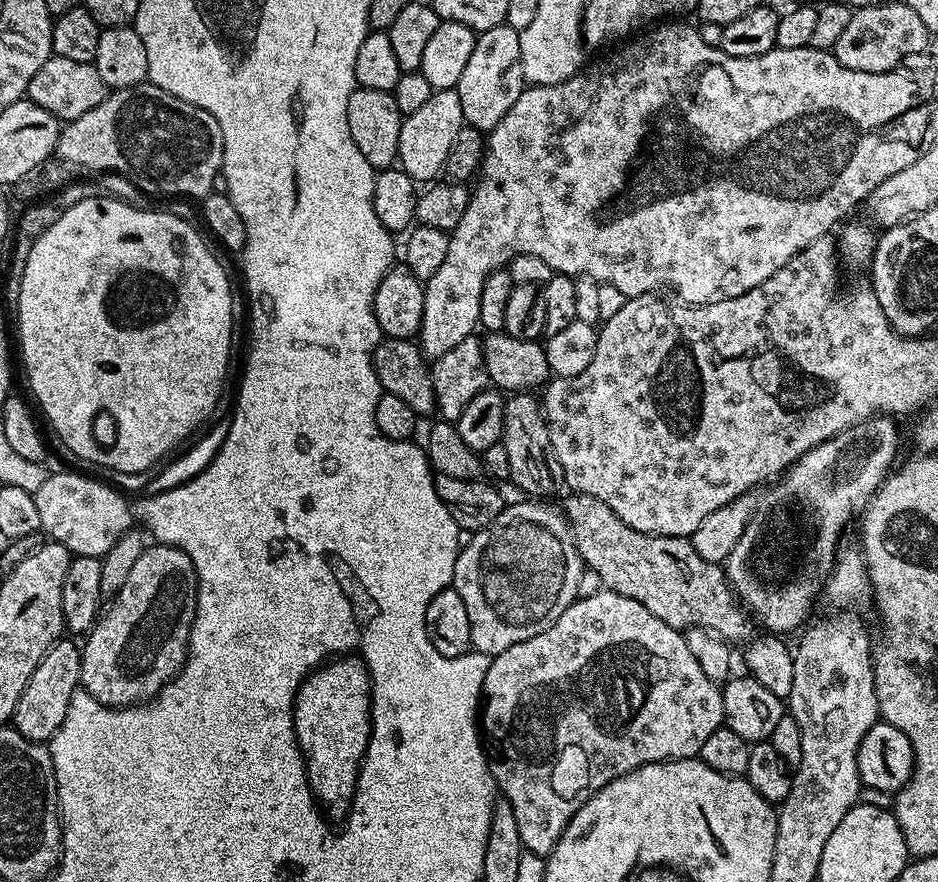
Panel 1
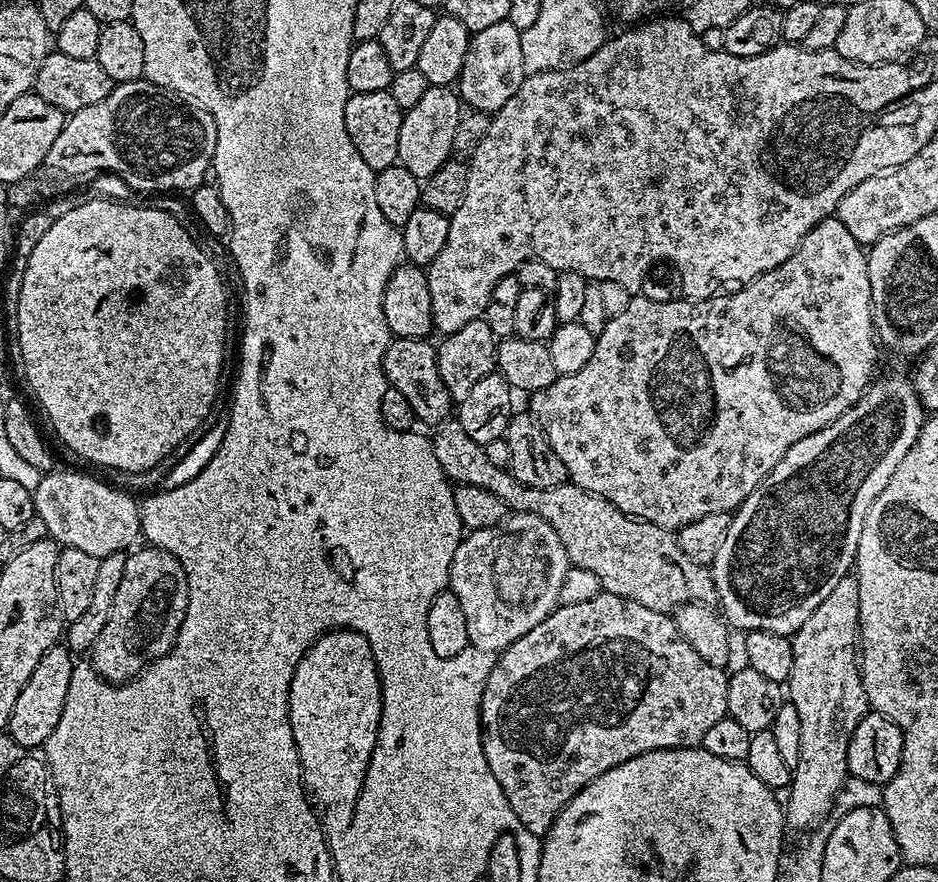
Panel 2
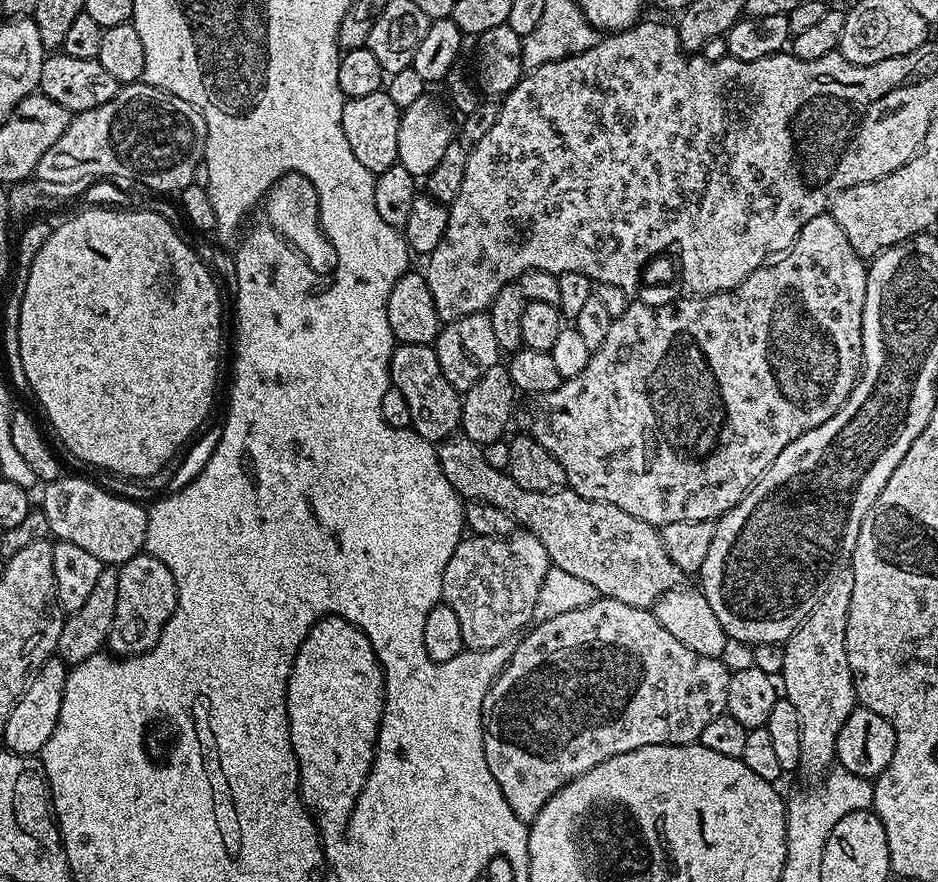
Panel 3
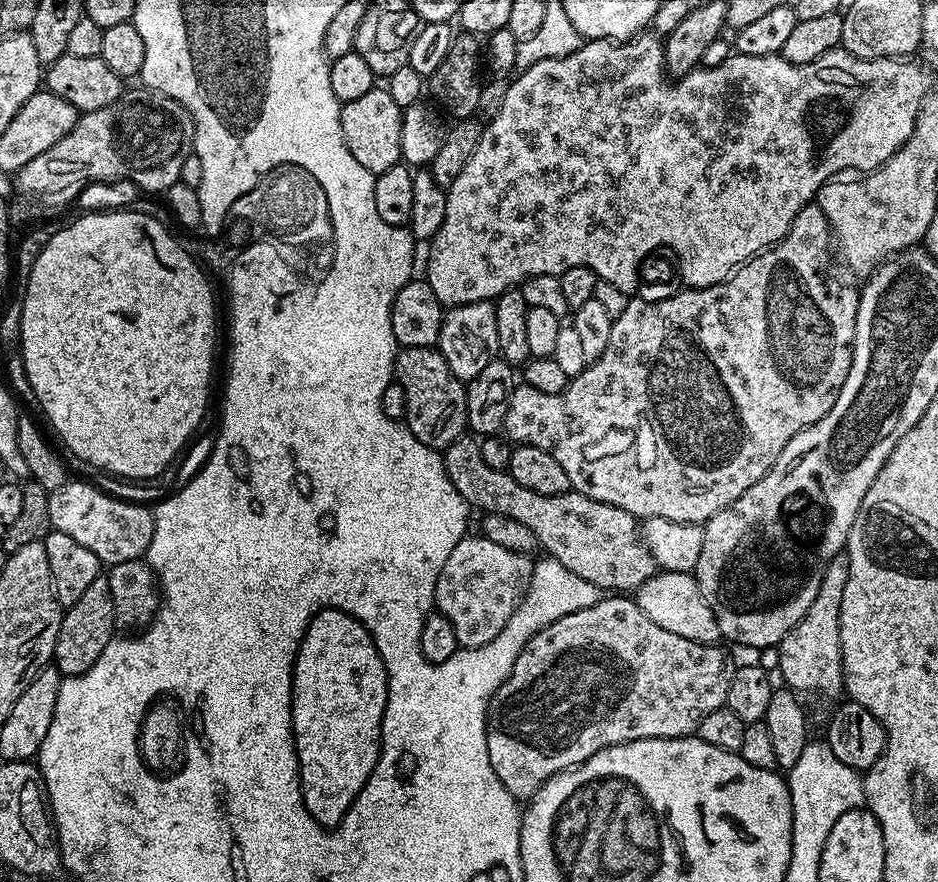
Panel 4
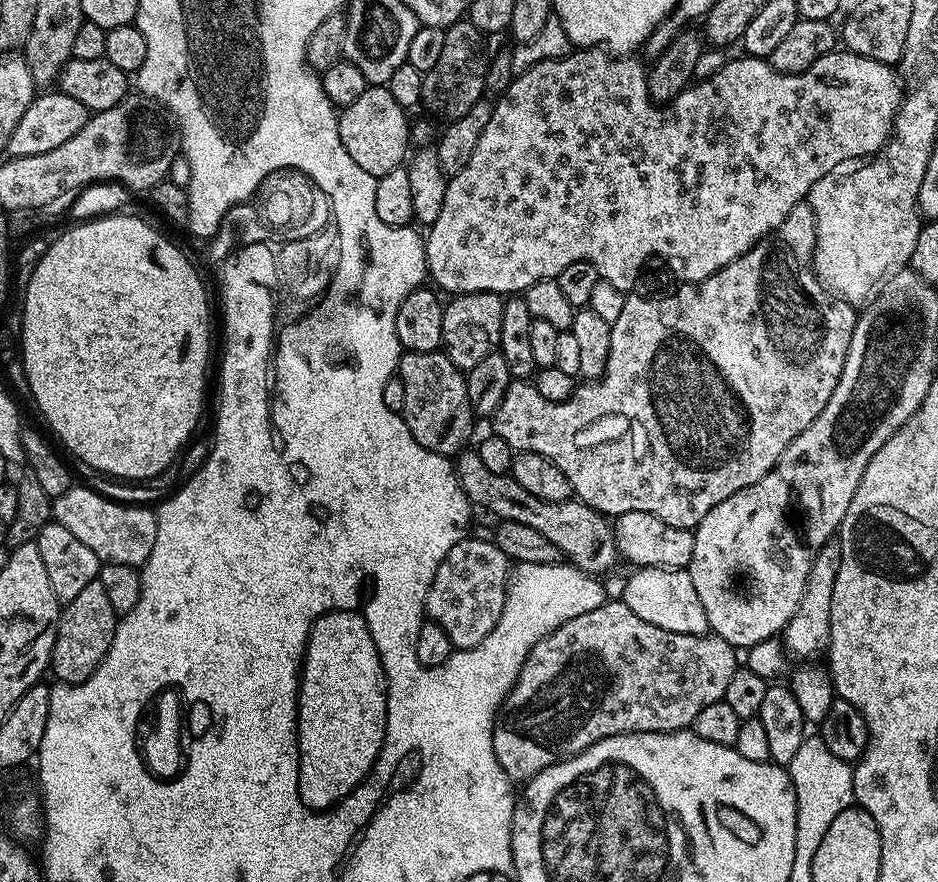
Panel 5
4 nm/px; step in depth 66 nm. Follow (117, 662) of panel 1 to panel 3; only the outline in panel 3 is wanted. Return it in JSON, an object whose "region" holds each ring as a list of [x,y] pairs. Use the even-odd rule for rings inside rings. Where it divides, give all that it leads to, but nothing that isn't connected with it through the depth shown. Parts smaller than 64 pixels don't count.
{"region":[[[141,554],[130,558],[125,564],[119,565],[116,572],[116,605],[114,606],[114,618],[112,628],[108,632],[110,648],[113,653],[138,654],[152,647],[159,637],[165,622],[176,611],[176,583],[174,583],[170,570],[162,561],[149,554]]]}

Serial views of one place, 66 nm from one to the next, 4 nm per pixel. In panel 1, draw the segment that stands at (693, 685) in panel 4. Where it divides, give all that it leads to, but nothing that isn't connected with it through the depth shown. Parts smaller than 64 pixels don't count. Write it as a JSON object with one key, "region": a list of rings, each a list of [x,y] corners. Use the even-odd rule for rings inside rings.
{"region":[[[599,591],[593,596],[584,596],[581,600],[574,601],[549,628],[548,625],[541,627],[539,632],[526,638],[526,642],[518,642],[518,646],[510,646],[510,650],[502,650],[502,654],[491,657],[484,679],[482,732],[490,749],[492,776],[496,780],[499,795],[512,807],[520,831],[520,841],[524,843],[527,851],[543,858],[552,853],[552,848],[568,824],[568,819],[576,812],[577,801],[589,790],[601,788],[608,781],[643,764],[695,757],[706,738],[710,738],[710,734],[714,734],[714,730],[718,730],[725,723],[724,693],[721,685],[716,685],[708,677],[711,675],[700,665],[698,658],[694,658],[687,639],[677,629],[662,622],[662,618],[650,614],[650,610],[642,606],[642,602],[634,602],[634,598],[626,598],[617,592]]]}

